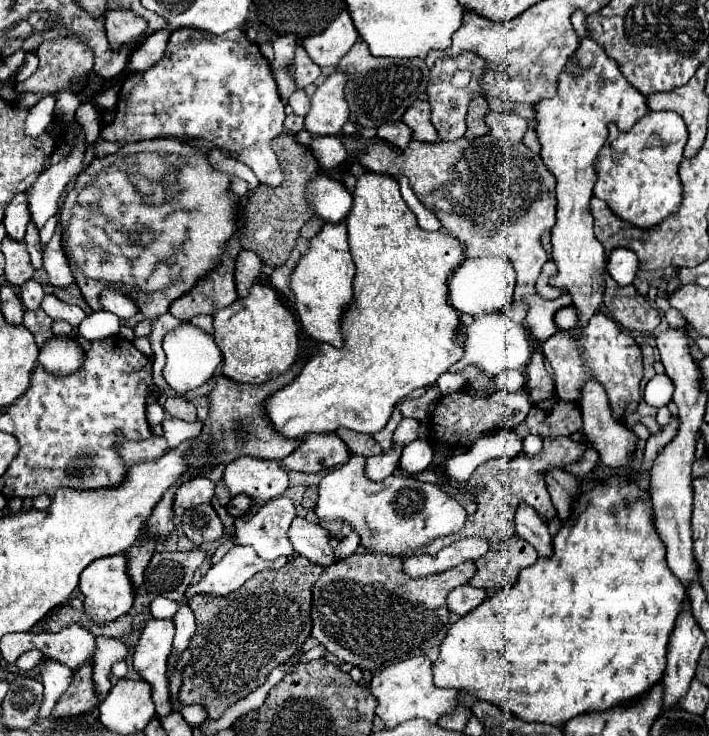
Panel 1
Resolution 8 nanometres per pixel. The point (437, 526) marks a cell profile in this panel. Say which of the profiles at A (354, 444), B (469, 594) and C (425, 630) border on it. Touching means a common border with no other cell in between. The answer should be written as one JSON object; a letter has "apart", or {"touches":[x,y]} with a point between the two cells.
{"A":{"touches":[359,455]},"B":"apart","C":{"touches":[384,554]}}

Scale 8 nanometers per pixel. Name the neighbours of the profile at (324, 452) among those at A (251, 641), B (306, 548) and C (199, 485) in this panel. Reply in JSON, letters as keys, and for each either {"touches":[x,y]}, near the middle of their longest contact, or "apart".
{"A":"apart","B":"apart","C":"apart"}

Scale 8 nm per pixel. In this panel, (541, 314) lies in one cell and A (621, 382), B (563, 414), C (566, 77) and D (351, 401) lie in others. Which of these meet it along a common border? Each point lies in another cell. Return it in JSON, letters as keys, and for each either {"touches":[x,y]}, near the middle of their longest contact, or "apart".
{"A":{"touches":[550,337]},"B":"apart","C":{"touches":[555,187]},"D":{"touches":[456,240]}}

